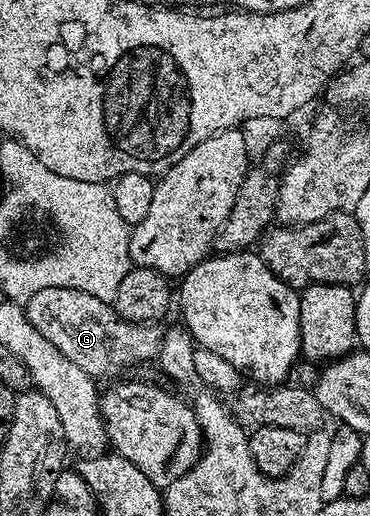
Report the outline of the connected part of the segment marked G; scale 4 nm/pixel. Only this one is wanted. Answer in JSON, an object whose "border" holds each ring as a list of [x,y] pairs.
{"border":[[[39,290],[39,294],[24,301],[23,307],[31,326],[35,326],[35,330],[39,330],[59,354],[71,358],[79,370],[87,370],[87,374],[94,378],[113,376],[120,368],[133,368],[160,357],[163,335],[162,329],[157,329],[160,327],[122,320],[110,301],[83,294],[83,290]]]}

